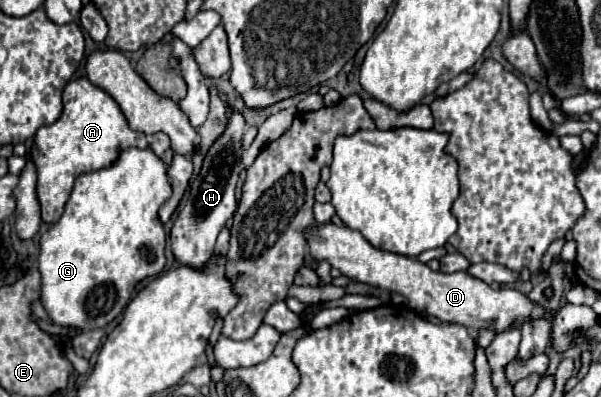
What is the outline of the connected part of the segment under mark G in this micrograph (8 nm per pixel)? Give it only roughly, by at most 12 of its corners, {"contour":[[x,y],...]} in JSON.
{"contour":[[154,151],[82,173],[40,237],[42,305],[92,331],[164,269]]}

